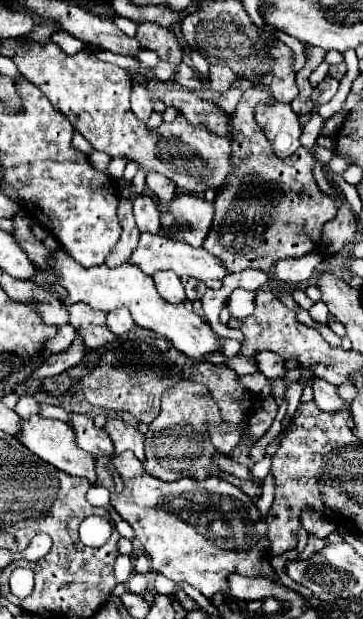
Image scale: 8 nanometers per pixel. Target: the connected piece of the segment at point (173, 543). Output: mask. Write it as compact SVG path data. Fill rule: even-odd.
M132 451L120 455L112 453L110 457L96 455L94 459L98 471L98 481L94 485L110 491L110 507L136 531L152 569L158 575L164 575L174 583L186 581L202 591L204 597L212 597L218 591L226 591L228 573L254 577L272 571L268 561L262 559L262 553L270 549L266 523L260 521L260 513L252 499L236 485L218 477L166 483L146 473ZM110 467L120 475L124 483L122 491L116 491Z

